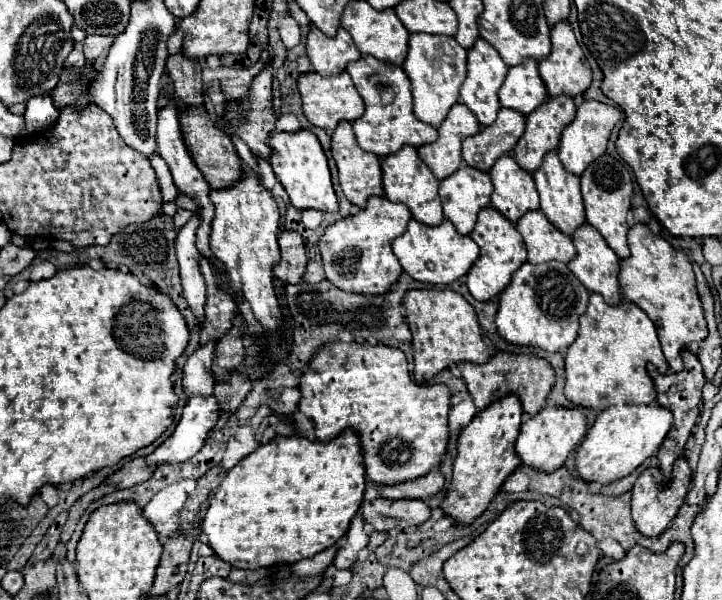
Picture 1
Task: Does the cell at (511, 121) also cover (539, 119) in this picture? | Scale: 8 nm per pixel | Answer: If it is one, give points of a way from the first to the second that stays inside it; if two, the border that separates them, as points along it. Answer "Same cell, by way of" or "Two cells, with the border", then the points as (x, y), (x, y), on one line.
Two cells, with the border (512, 153), (514, 146), (518, 143), (520, 136), (522, 136), (522, 134), (524, 133), (525, 117)

